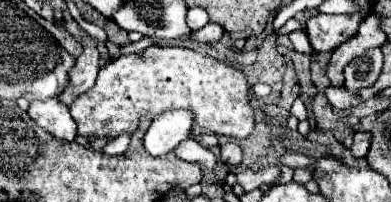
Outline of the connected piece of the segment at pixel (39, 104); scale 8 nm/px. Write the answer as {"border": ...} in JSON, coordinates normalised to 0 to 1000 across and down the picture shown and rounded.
{"border":[[[148,495],[77,505],[72,574],[82,574],[82,594],[102,634],[113,634],[118,653],[128,653],[133,673],[143,673],[153,693],[184,703],[194,683],[194,604],[179,574],[179,535]]]}

